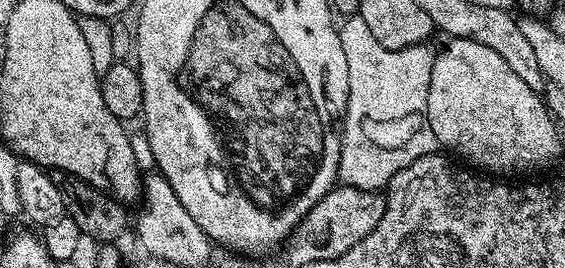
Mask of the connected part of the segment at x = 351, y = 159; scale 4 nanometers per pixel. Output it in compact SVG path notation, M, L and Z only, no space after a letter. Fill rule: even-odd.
M349 17L340 24L341 40L343 41L343 53L347 53L347 69L349 70L349 104L345 107L343 116L343 126L341 132L341 156L339 157L339 169L337 170L338 180L346 187L362 187L365 191L380 192L382 188L388 184L391 177L395 177L395 173L399 173L403 169L407 169L407 165L411 165L411 161L415 161L424 155L432 155L438 150L439 144L435 133L431 133L431 125L427 121L427 93L431 85L431 69L433 68L433 60L435 58L434 48L429 48L428 42L420 43L414 47L407 49L399 49L392 51L383 45L379 45L379 41L375 41L375 37L371 37L371 29L367 29L367 25L363 25L360 17Z

